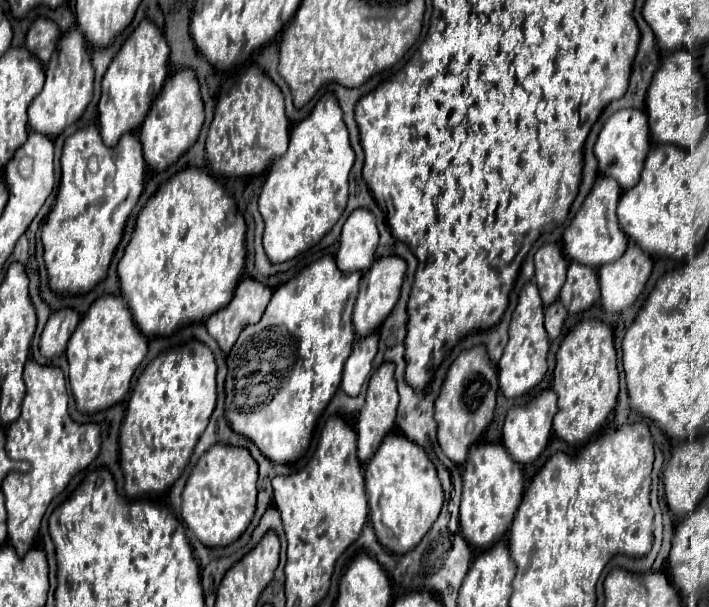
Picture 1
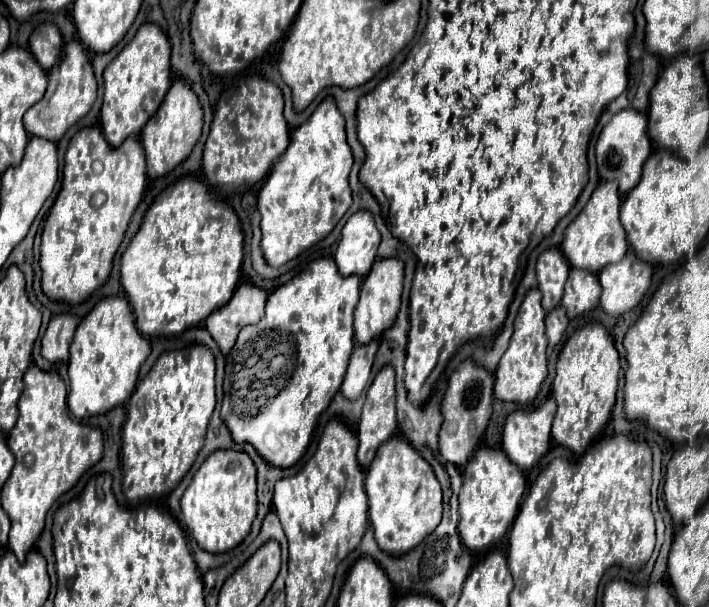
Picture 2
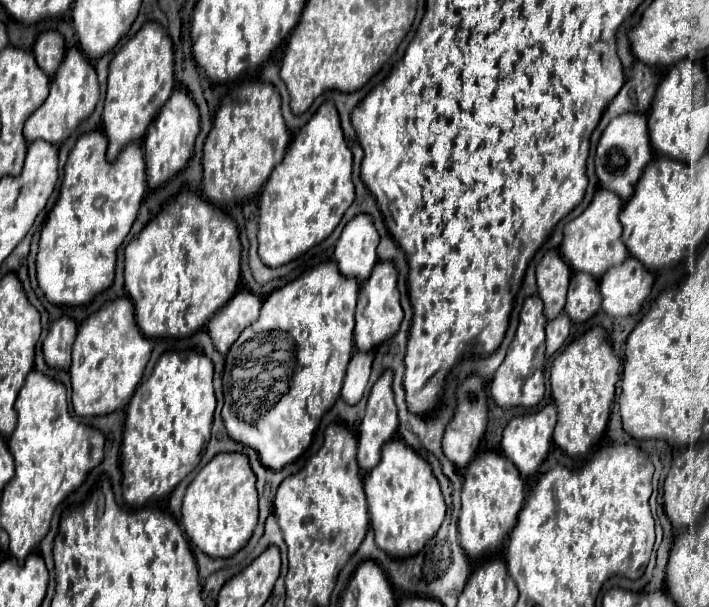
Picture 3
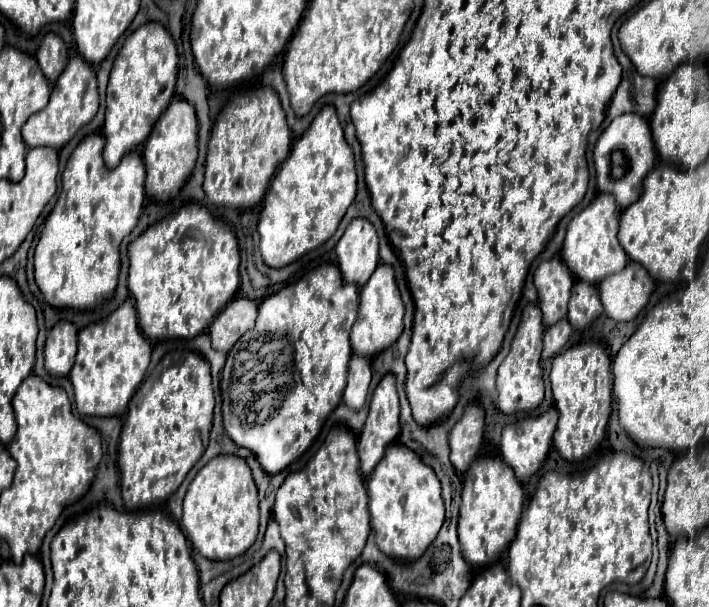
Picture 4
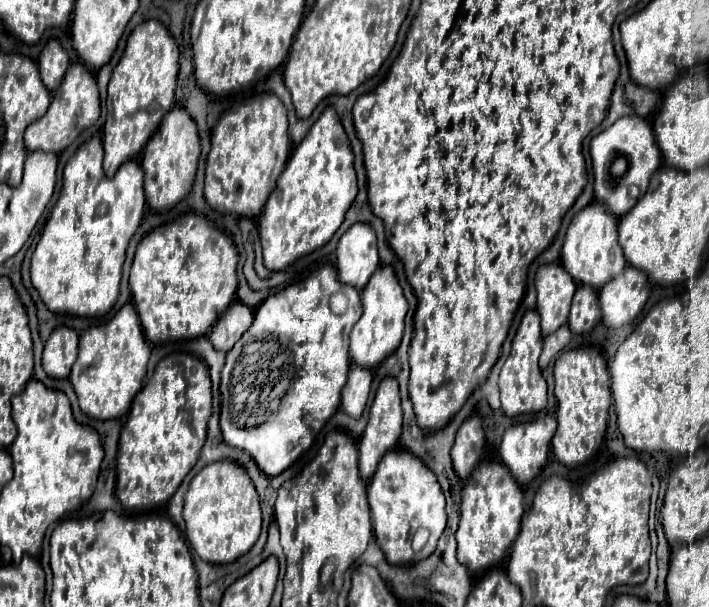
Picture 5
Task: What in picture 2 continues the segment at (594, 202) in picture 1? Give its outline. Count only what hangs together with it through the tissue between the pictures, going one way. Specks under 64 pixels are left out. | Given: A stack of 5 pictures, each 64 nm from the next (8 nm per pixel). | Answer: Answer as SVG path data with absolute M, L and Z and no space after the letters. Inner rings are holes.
M608 182L598 184L598 188L594 190L594 194L588 200L588 204L584 206L584 210L576 216L576 220L572 224L568 224L568 228L564 232L564 242L560 244L560 250L566 256L566 260L570 262L570 266L598 274L604 266L616 264L624 258L624 254L628 250L628 242L626 242L624 228L618 220L620 202L622 202L622 198L620 198L616 184L608 184Z

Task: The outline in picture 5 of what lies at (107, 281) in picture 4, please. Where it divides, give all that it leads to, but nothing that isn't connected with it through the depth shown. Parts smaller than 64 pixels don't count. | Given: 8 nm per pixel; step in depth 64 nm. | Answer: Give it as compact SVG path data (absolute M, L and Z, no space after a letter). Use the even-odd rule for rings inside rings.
M92 138L88 144L80 146L78 152L68 160L66 168L64 168L64 182L62 182L62 190L60 190L60 196L58 196L58 202L54 204L52 208L52 214L42 230L42 236L36 244L36 250L34 250L34 256L32 256L32 264L30 264L30 278L32 278L32 286L38 290L42 302L46 304L46 308L54 314L72 314L72 316L84 316L84 318L90 318L90 316L104 316L116 302L118 294L120 294L120 280L122 280L122 264L124 264L124 258L126 258L126 248L128 248L128 242L130 238L136 234L140 222L142 222L142 216L144 216L144 172L140 172L140 164L134 162L134 160L128 160L128 164L122 164L120 170L116 172L114 178L106 178L104 170L102 170L102 142L100 138Z

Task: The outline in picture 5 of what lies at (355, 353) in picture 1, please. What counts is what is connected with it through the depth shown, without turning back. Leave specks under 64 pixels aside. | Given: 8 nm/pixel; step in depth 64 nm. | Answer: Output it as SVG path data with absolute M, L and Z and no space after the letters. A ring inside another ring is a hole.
M354 366L348 374L346 386L342 388L340 410L352 418L360 418L368 400L370 382L372 382L372 372L364 370L362 366Z

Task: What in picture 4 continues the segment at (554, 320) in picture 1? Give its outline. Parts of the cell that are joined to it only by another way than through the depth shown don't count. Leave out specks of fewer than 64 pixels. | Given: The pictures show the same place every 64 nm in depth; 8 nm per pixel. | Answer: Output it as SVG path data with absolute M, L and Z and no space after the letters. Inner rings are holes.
M564 318L564 320L560 320L558 324L554 324L552 328L548 328L548 330L546 330L546 334L544 334L542 360L548 360L548 358L556 356L556 354L564 348L564 344L568 342L570 334L572 334L572 326L568 324L568 320L566 320L566 318Z

